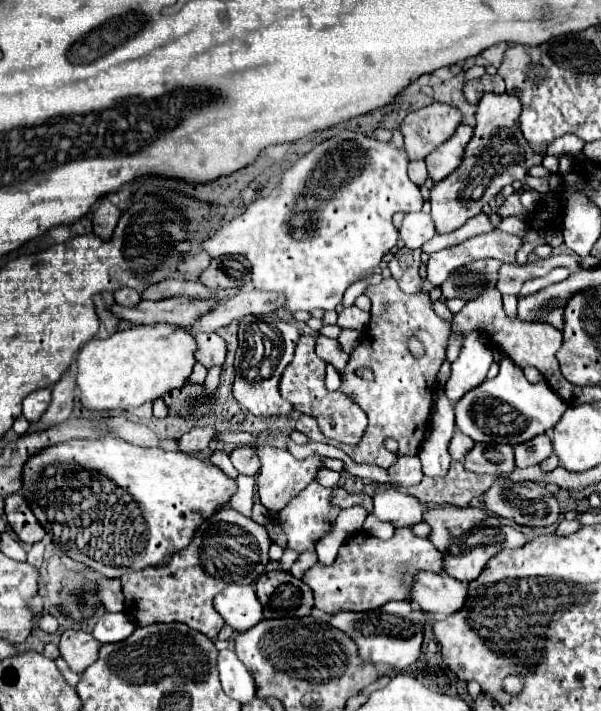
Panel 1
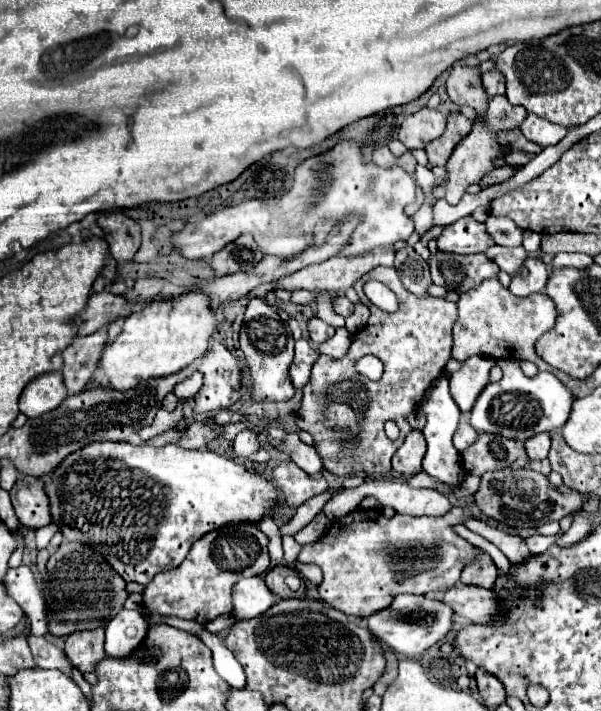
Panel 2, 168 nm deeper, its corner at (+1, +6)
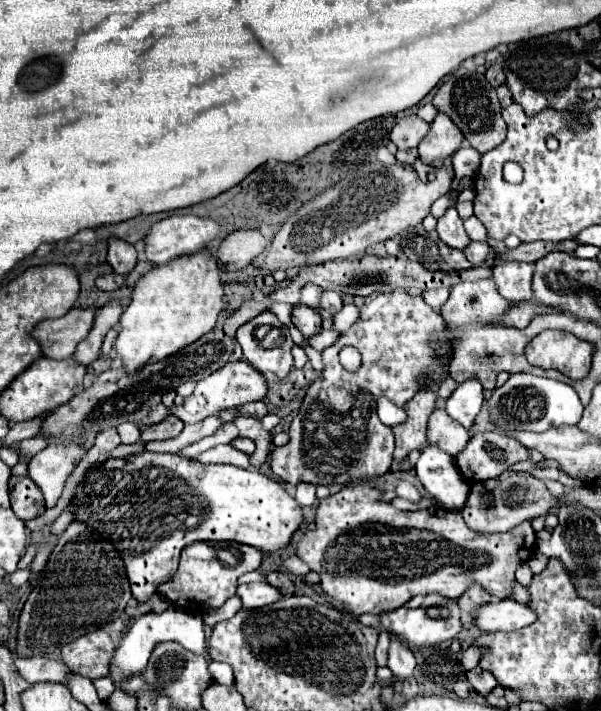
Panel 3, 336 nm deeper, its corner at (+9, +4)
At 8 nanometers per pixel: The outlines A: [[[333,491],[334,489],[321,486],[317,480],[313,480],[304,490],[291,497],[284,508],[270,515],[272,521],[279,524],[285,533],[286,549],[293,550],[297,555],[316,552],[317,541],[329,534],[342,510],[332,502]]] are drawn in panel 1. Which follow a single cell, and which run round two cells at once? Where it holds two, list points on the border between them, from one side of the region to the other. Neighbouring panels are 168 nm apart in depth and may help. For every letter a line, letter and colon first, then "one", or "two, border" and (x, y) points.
A: one

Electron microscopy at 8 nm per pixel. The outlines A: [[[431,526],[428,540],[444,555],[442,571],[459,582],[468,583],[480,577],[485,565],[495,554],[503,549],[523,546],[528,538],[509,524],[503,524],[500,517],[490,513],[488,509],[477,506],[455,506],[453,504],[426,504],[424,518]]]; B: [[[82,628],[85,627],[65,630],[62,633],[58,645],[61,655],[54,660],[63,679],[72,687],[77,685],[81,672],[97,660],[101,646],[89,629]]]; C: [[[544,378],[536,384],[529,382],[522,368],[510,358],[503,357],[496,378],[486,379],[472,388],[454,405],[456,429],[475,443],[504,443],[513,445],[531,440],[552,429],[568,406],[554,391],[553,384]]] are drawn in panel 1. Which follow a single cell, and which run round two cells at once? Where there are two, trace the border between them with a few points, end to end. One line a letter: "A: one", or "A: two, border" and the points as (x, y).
A: one
B: two, border (60, 656), (63, 662), (79, 675)
C: one

